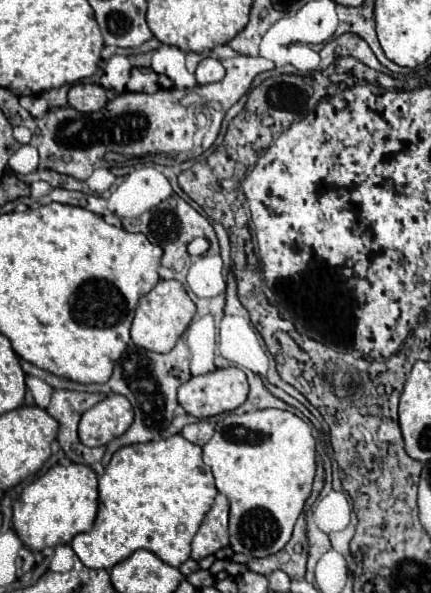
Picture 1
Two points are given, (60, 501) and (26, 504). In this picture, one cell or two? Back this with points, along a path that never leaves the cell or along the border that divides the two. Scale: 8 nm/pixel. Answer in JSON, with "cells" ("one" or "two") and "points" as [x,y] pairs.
{"cells":"one","points":[[55,489]]}

